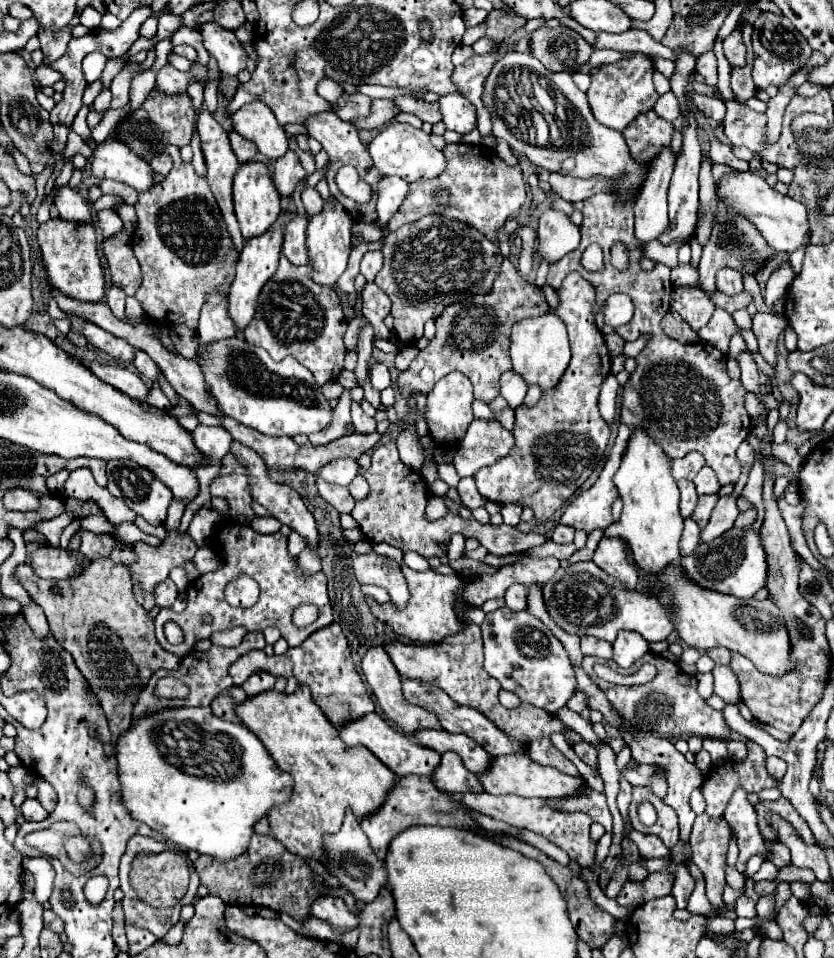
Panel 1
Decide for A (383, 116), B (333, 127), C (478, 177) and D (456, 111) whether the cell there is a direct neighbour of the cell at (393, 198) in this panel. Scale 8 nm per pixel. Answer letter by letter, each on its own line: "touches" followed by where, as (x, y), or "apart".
A: apart
B: touches (377, 182)
C: touches (401, 203)
D: apart

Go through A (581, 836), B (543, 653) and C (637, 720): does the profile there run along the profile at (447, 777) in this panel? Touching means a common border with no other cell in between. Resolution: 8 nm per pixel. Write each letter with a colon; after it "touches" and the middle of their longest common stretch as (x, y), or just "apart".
A: touches (472, 791)
B: apart
C: apart

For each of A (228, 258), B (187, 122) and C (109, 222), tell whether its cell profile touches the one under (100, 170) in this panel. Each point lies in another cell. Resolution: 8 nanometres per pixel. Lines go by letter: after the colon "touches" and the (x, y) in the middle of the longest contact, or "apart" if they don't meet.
A: touches (147, 189)
B: touches (129, 148)
C: apart

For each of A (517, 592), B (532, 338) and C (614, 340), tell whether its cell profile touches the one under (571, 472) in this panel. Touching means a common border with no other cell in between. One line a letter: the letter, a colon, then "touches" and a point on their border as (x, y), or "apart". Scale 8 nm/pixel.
A: apart
B: touches (569, 348)
C: touches (606, 345)

